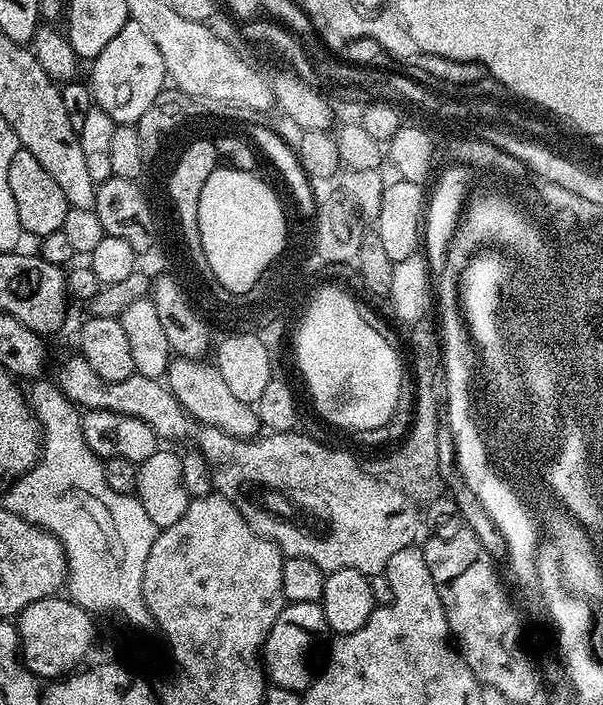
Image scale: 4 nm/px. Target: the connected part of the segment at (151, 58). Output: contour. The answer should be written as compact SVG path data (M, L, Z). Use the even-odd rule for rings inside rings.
M132 19L118 30L118 35L91 61L92 99L95 107L106 110L115 124L137 125L142 114L146 113L160 91L166 87L166 73L162 62L162 53L154 46L150 34L138 22Z

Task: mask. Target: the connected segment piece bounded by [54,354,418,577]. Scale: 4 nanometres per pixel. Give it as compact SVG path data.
M73 354L68 361L60 368L60 373L54 377L55 383L66 394L66 398L70 398L73 404L81 410L106 410L114 411L122 415L137 416L142 422L149 424L161 441L166 440L184 440L187 436L193 436L196 439L195 447L198 449L204 461L207 462L208 468L212 471L212 486L219 495L226 497L240 511L242 518L246 518L246 522L259 536L265 536L268 540L272 540L280 547L280 551L285 557L301 556L302 558L310 558L310 562L317 564L325 574L334 570L342 570L343 568L353 568L358 570L362 575L372 577L383 573L387 569L390 558L393 554L398 554L398 550L409 547L413 543L412 540L416 536L416 516L418 520L418 508L413 501L409 500L405 492L401 492L399 488L393 486L387 479L379 480L376 476L371 476L368 472L363 472L360 469L360 464L348 452L343 452L340 448L327 448L324 444L319 444L316 440L311 440L308 436L303 436L300 430L290 432L274 432L271 434L261 435L259 438L250 440L235 440L230 434L226 434L222 430L218 430L209 424L200 424L189 416L187 410L176 400L172 395L172 389L167 383L155 380L154 378L146 378L145 376L134 375L126 378L122 382L105 382L102 378L98 378L98 374L94 374L94 370L90 370L90 362L86 362L84 357L79 354Z

